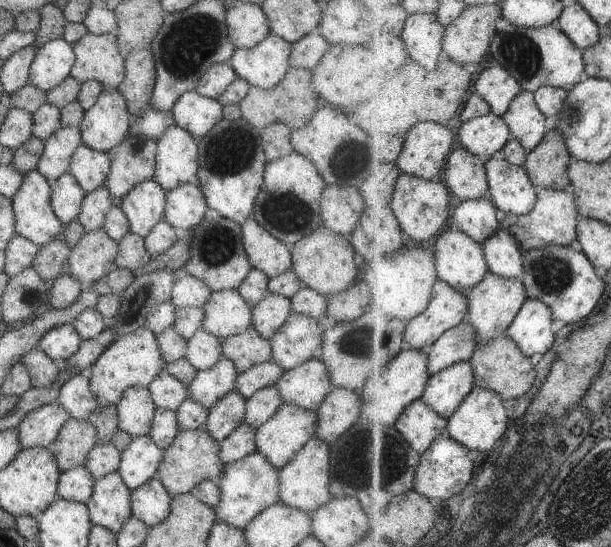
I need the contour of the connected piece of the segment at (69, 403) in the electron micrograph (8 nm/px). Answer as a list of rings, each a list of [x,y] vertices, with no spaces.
[[[86,373],[73,375],[59,388],[56,402],[70,418],[86,421],[87,416],[97,408],[93,394],[89,392],[89,378]]]

